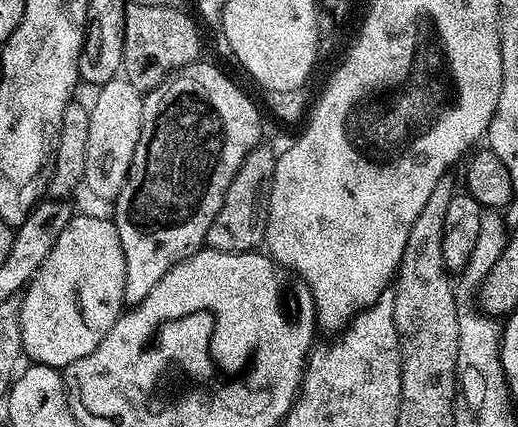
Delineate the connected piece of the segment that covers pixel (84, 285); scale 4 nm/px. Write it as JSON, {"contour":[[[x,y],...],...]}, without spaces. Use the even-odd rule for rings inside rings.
{"contour":[[[74,215],[68,226],[60,230],[60,238],[56,238],[56,246],[48,250],[48,258],[44,258],[44,262],[21,293],[20,338],[25,359],[64,370],[72,362],[76,362],[76,358],[84,358],[84,354],[92,354],[92,350],[100,346],[100,338],[104,338],[104,334],[112,330],[112,326],[124,311],[125,273],[124,246],[120,246],[120,234],[116,230],[113,219]]]}

